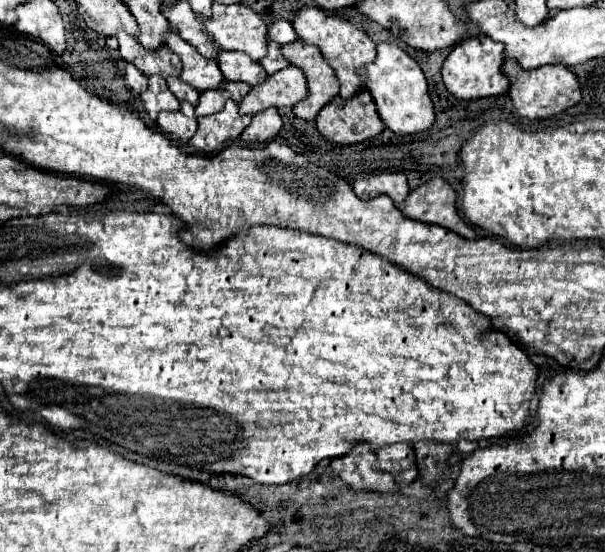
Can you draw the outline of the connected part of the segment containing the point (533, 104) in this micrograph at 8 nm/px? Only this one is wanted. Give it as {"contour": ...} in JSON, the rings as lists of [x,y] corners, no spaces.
{"contour":[[[506,59],[502,71],[510,79],[510,97],[514,107],[522,117],[528,117],[528,119],[548,119],[576,105],[582,97],[576,75],[564,65],[546,65],[546,67],[526,71],[514,59]]]}

